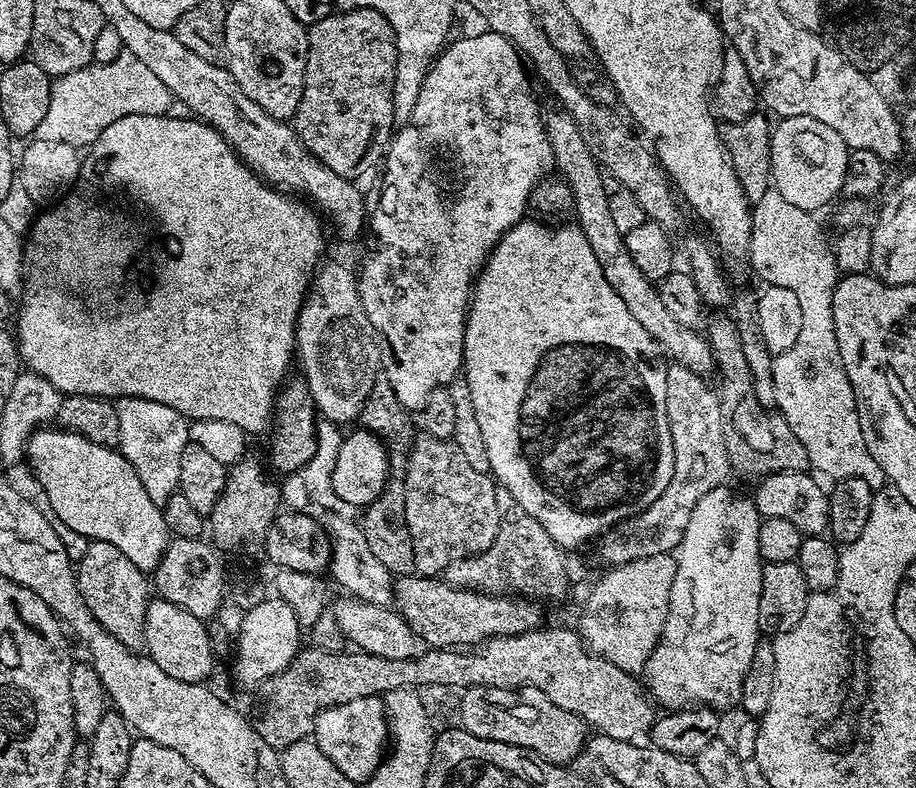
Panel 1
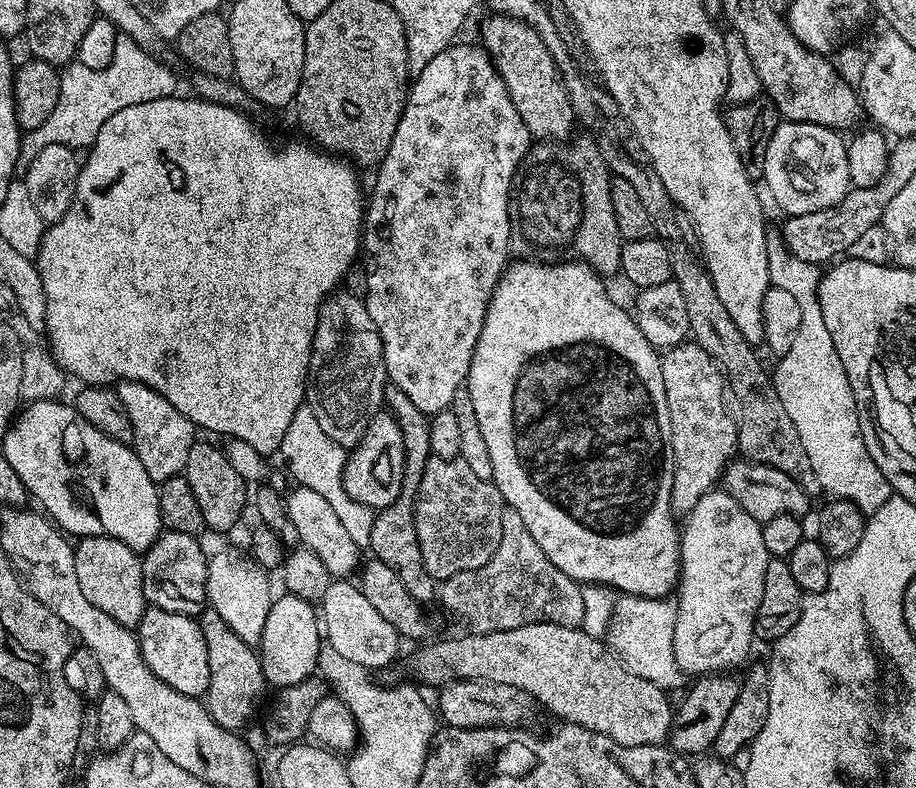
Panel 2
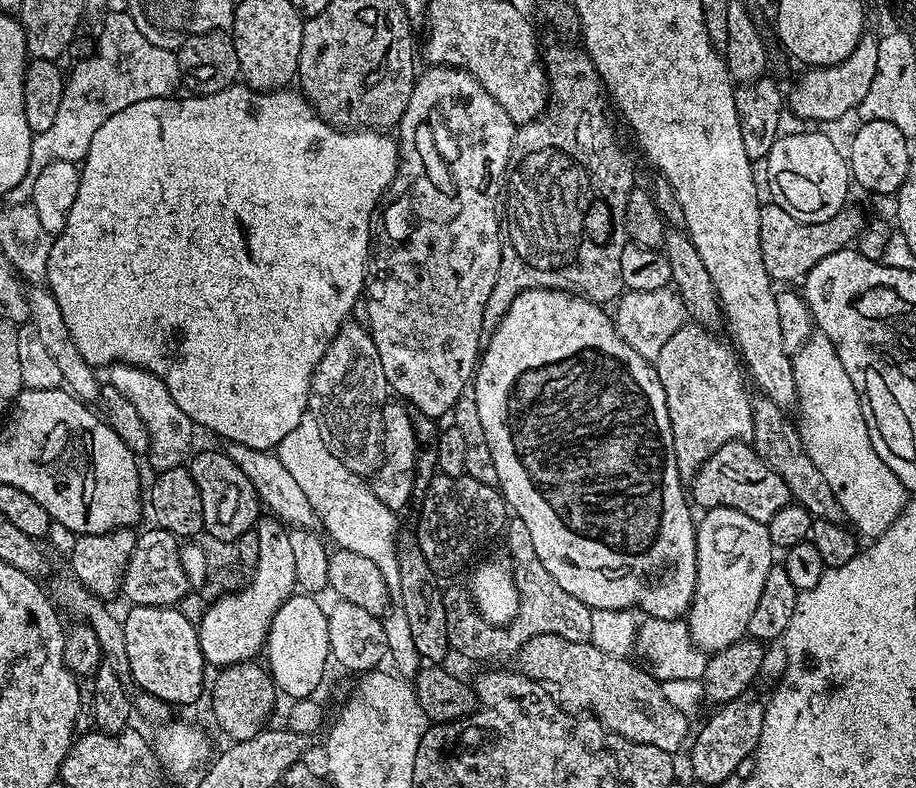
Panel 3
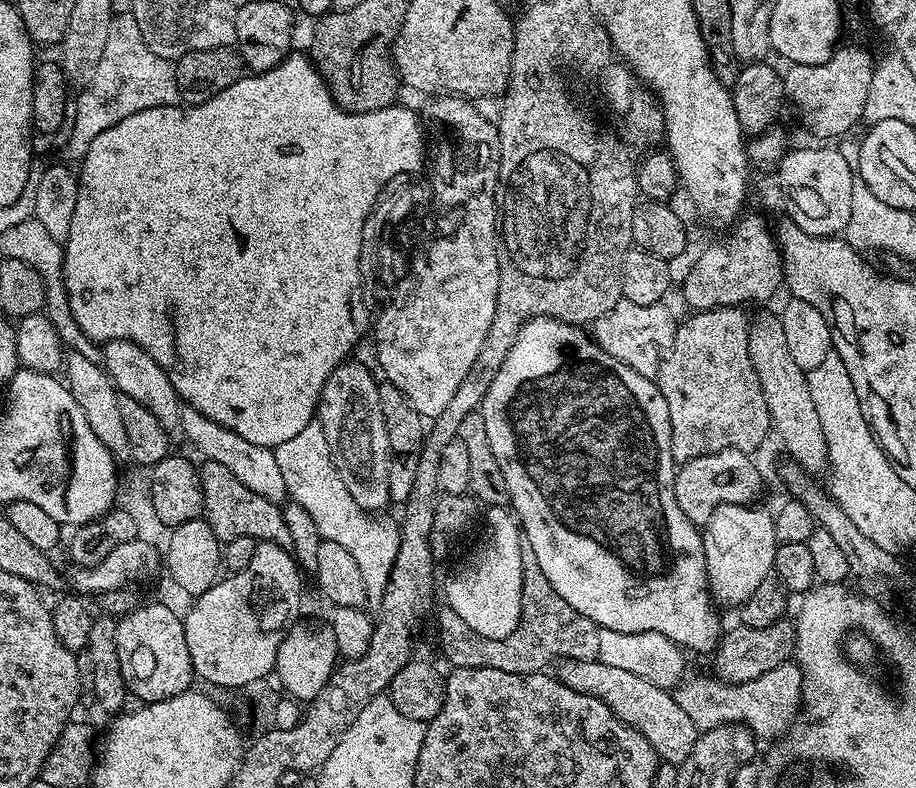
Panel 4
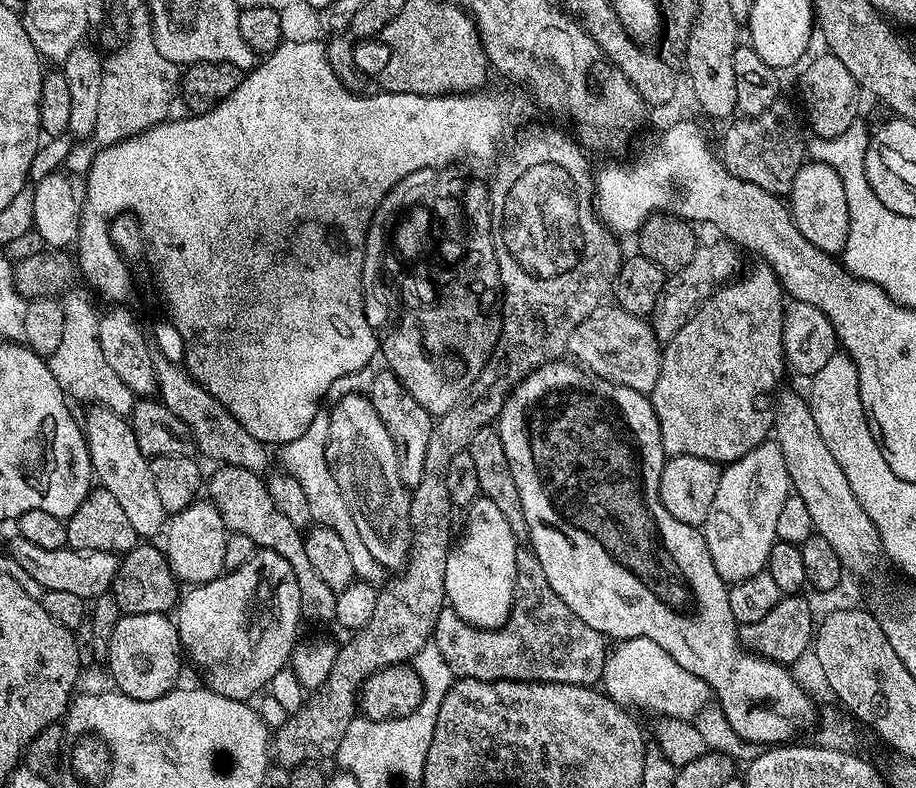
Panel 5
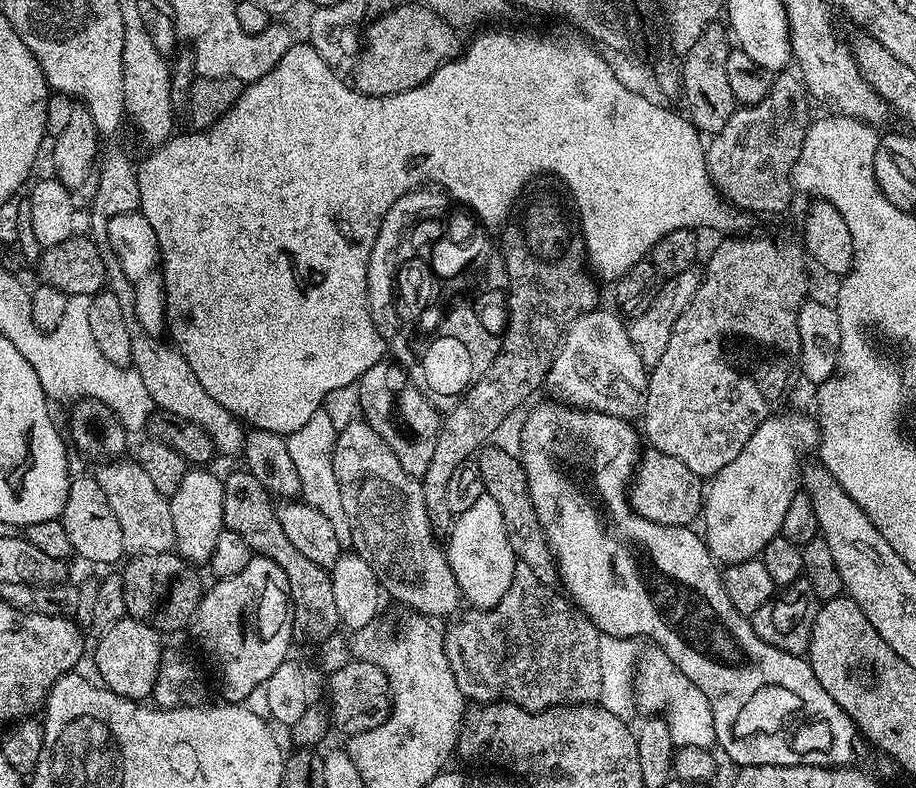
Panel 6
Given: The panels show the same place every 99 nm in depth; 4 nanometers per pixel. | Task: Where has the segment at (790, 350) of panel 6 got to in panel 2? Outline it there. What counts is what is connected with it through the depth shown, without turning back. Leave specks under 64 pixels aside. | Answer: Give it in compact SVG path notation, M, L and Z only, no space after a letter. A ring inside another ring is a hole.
M685 342L663 353L662 386L666 386L666 406L670 410L670 434L674 450L674 486L672 510L677 517L686 518L698 506L707 492L713 491L730 461L737 455L736 421L726 403L726 381L716 360L694 342Z

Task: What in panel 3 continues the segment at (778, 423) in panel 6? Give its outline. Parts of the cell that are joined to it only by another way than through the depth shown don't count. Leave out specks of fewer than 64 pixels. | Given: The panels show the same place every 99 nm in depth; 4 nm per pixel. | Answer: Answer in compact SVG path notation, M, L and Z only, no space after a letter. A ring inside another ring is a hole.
M709 508L701 516L704 517L699 517L696 525L696 585L686 619L692 641L701 651L711 654L726 650L734 642L748 636L750 614L754 614L754 606L758 606L758 597L762 594L766 574L770 574L774 567L774 549L770 542L768 525L754 522L754 518L746 518L746 514L738 510Z

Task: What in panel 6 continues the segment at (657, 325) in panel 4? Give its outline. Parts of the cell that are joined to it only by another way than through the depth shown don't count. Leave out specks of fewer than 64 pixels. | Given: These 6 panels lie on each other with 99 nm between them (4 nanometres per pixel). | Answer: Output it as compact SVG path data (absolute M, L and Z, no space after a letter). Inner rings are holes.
M600 311L582 314L564 331L548 368L546 388L569 406L631 421L644 411L650 372L630 342L625 321L615 311Z

